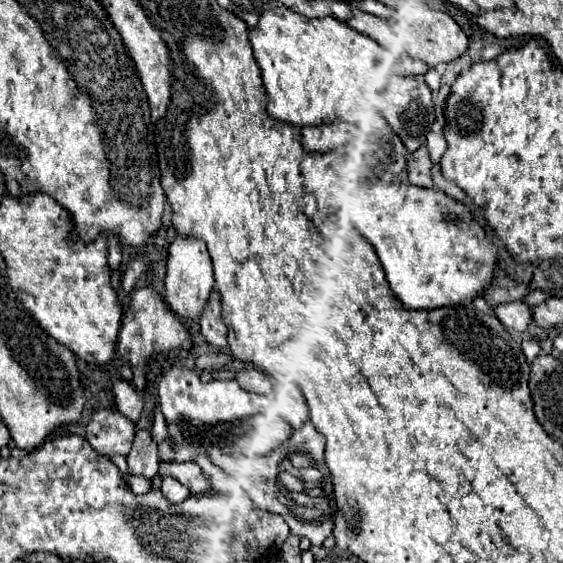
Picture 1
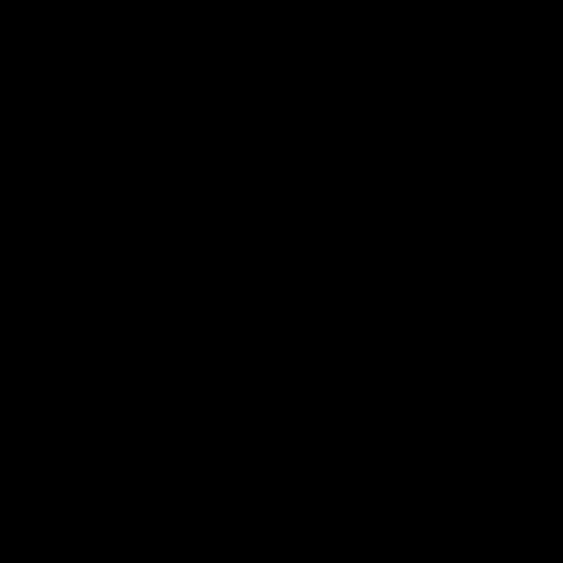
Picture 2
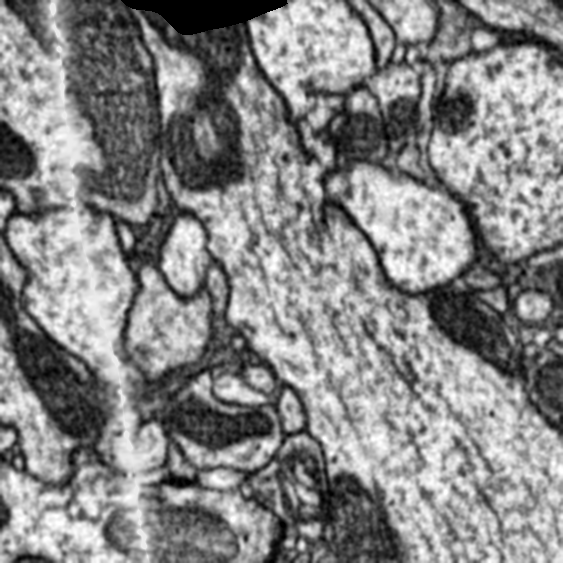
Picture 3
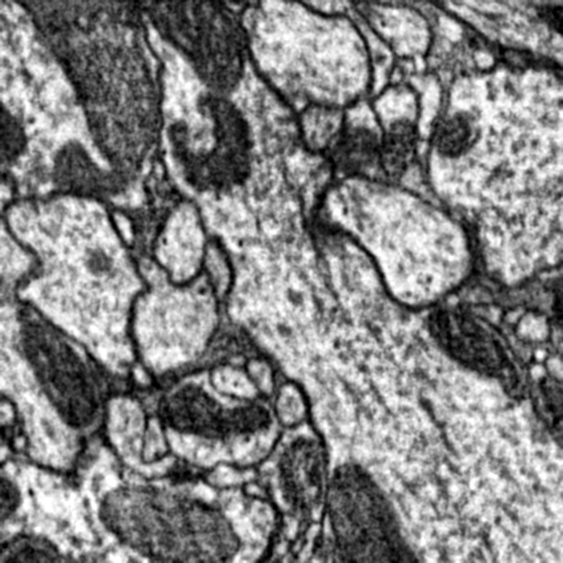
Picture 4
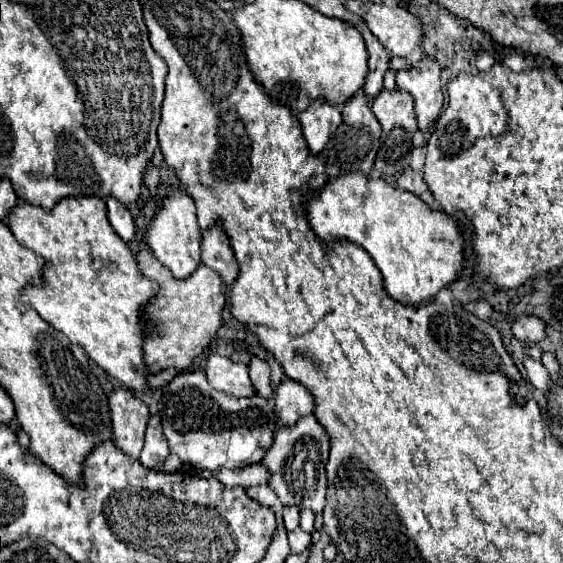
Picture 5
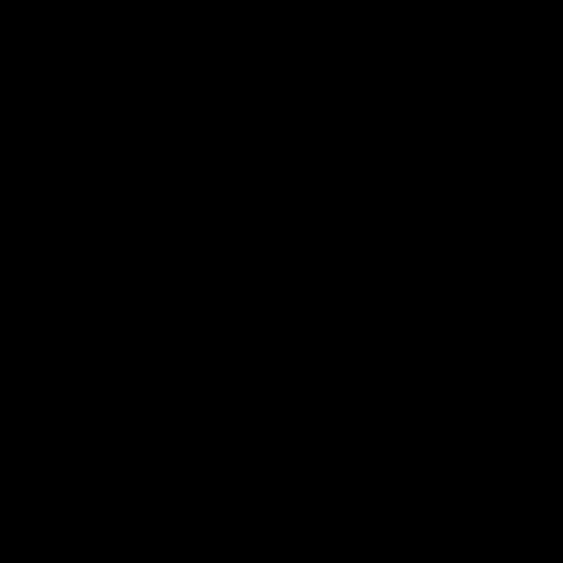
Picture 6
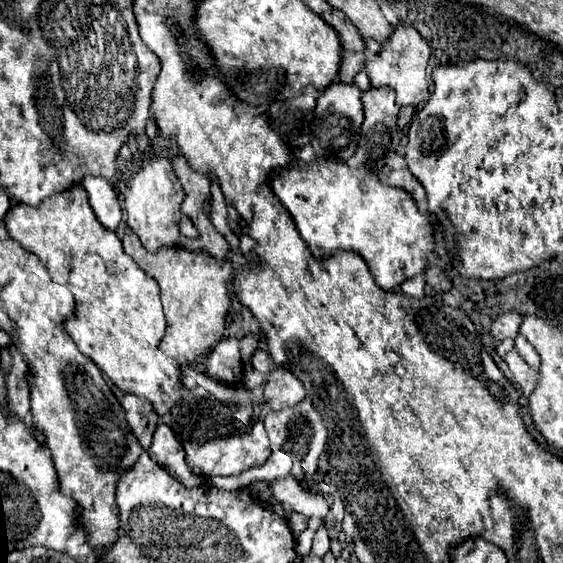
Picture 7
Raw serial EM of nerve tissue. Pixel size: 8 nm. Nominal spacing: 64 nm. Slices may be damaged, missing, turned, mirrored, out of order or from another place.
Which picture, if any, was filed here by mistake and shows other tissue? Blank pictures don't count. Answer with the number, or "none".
none

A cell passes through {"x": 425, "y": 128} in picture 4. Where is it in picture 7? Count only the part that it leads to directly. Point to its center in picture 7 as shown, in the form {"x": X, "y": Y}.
{"x": 402, "y": 65}

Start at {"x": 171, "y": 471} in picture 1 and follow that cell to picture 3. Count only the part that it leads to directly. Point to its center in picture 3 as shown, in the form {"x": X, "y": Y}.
{"x": 222, "y": 479}

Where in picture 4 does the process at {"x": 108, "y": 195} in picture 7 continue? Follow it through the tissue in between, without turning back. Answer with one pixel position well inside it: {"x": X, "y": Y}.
{"x": 125, "y": 227}

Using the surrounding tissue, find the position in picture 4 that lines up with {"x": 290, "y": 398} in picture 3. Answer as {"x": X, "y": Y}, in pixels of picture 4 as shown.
{"x": 289, "y": 394}

